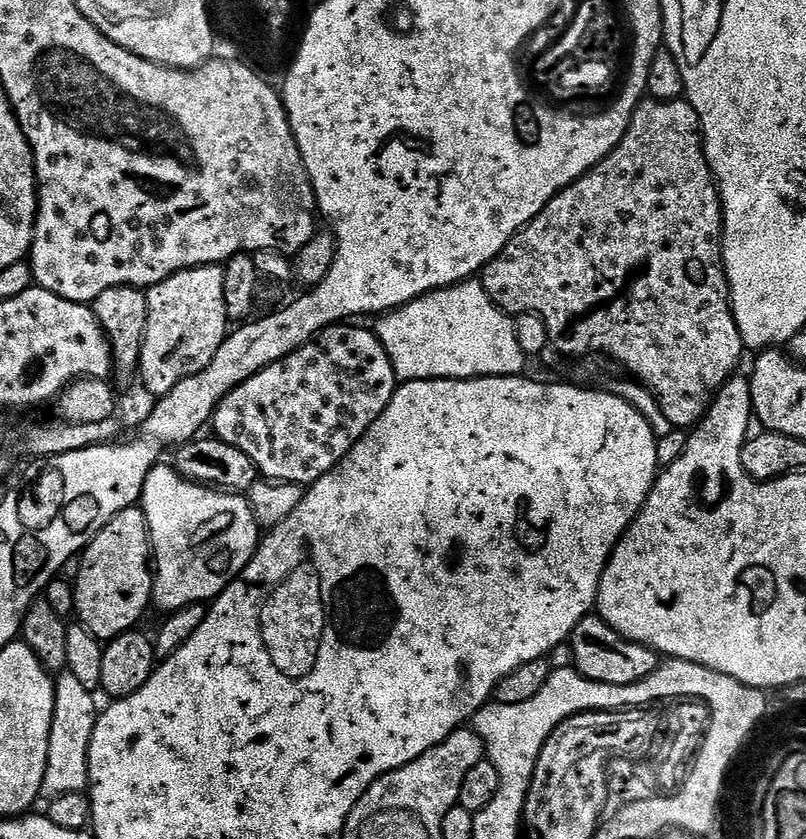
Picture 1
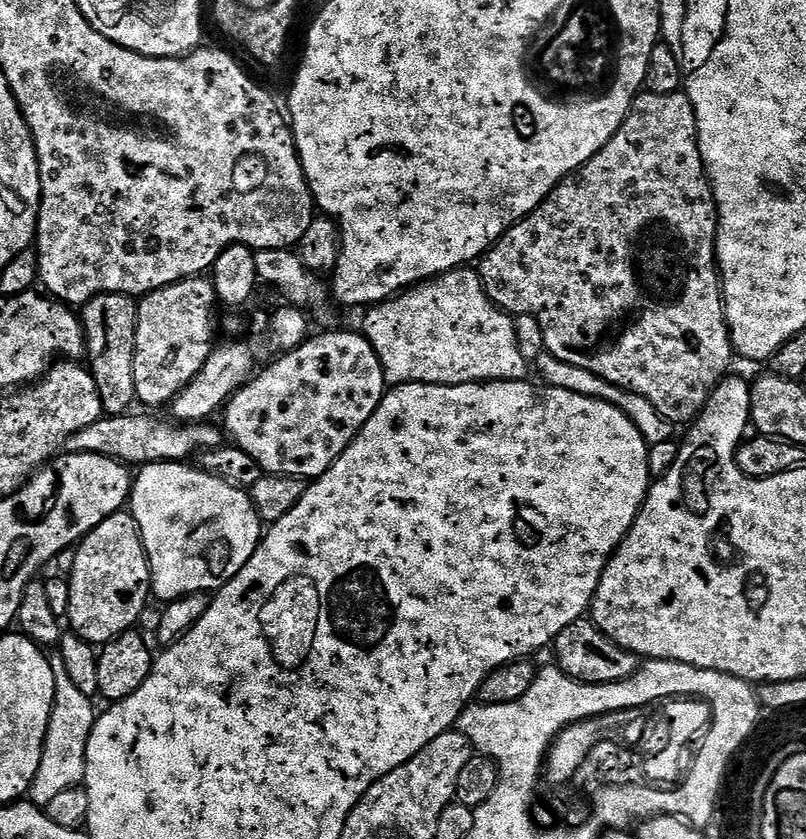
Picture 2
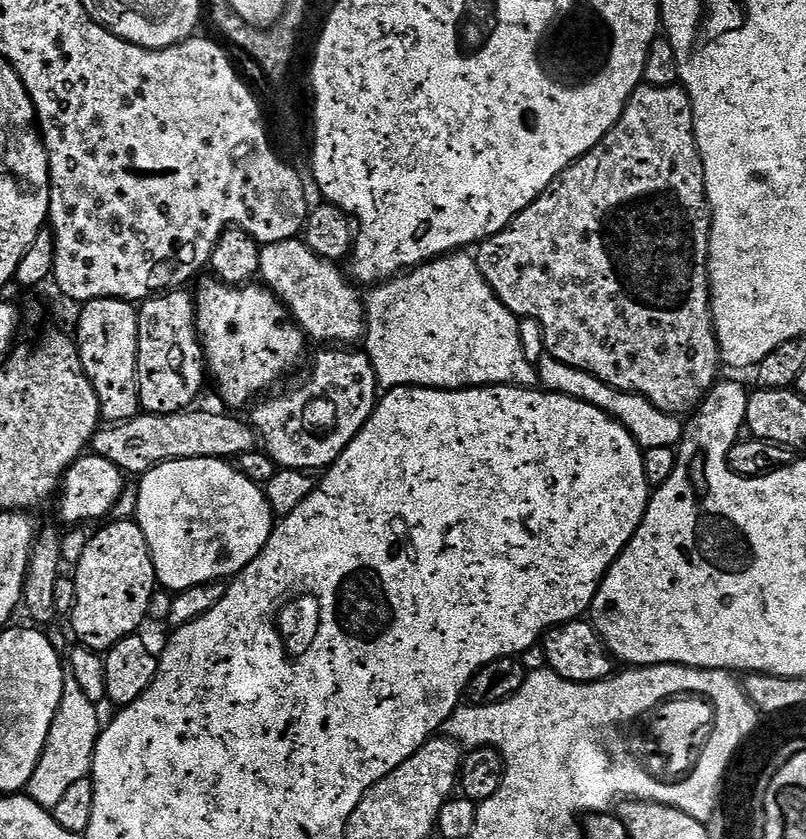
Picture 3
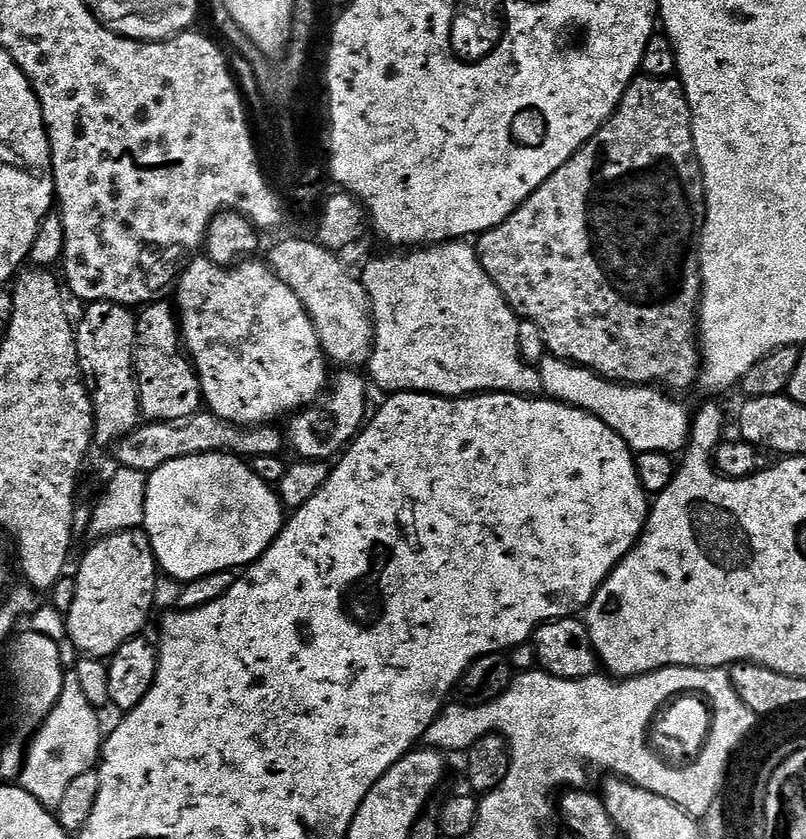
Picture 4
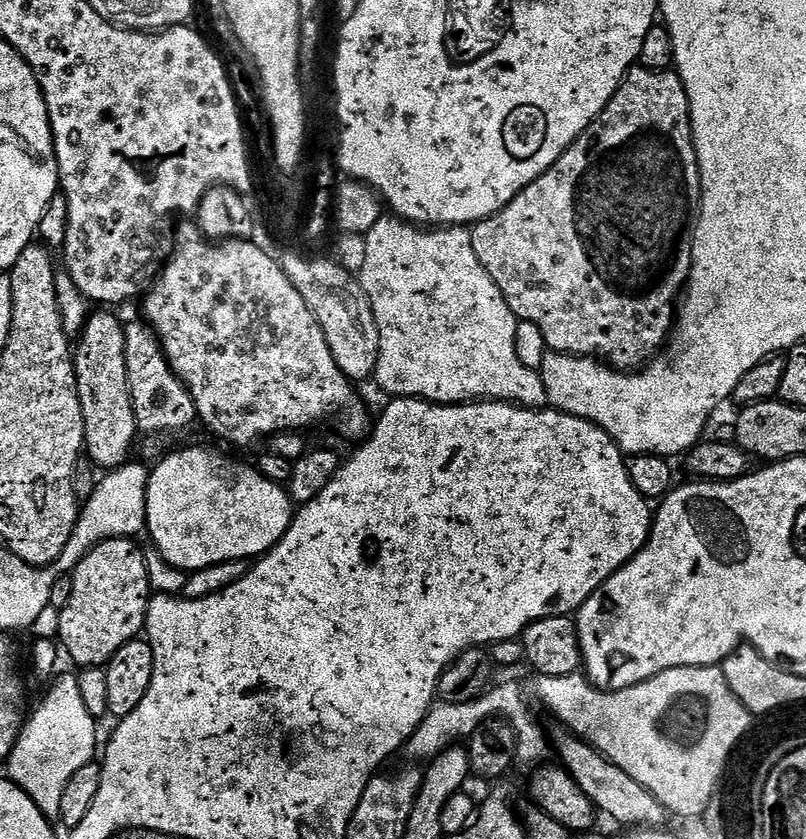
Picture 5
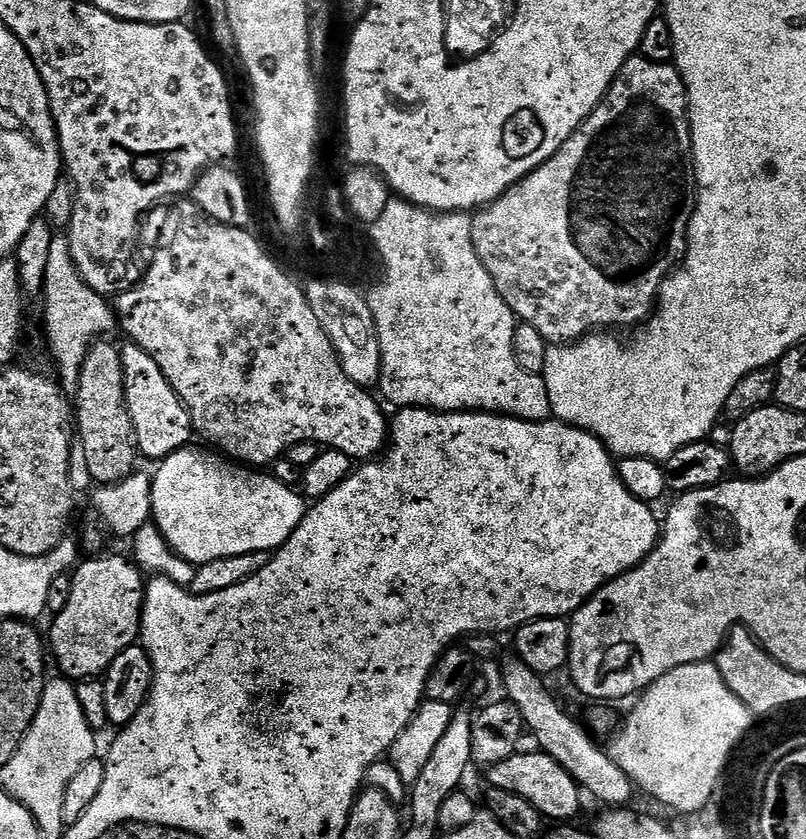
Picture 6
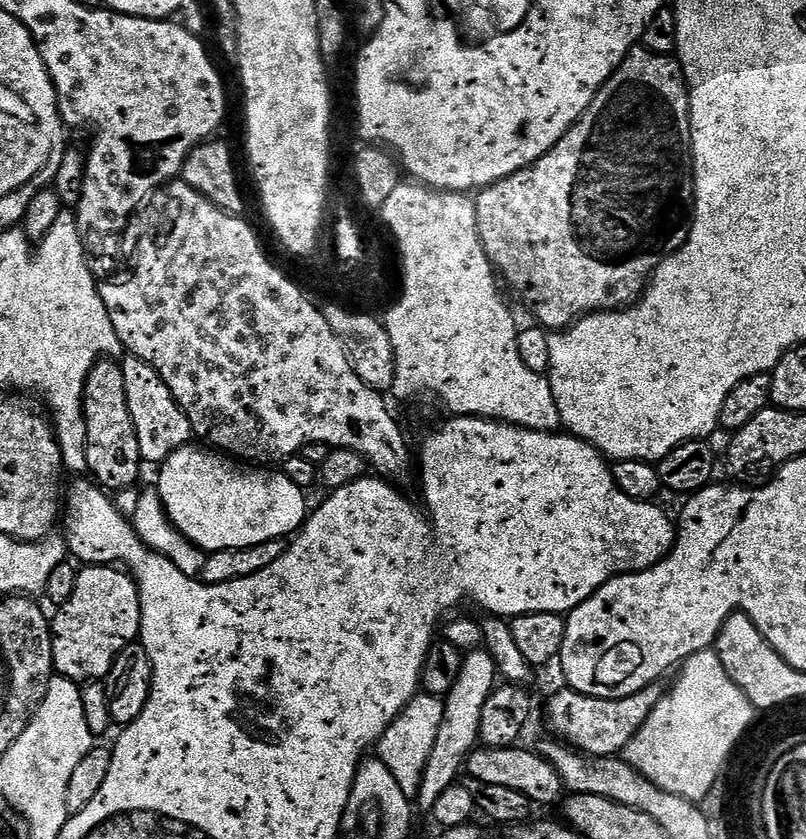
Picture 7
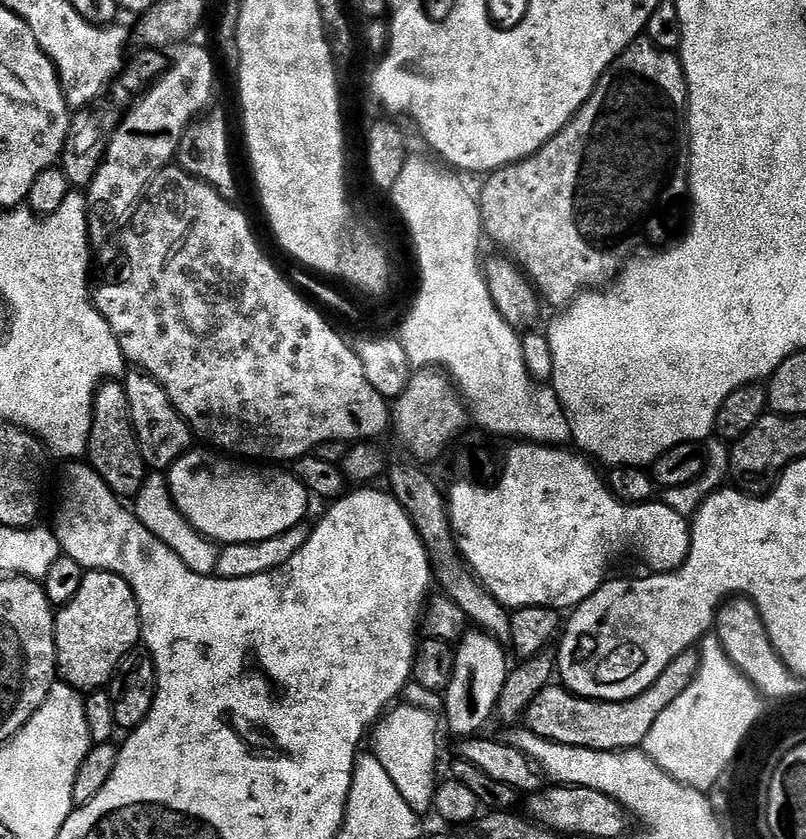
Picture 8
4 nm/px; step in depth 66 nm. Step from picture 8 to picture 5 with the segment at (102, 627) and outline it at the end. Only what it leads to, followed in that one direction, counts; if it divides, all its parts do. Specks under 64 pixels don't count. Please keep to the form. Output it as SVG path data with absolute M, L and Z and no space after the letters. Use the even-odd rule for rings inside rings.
M125 538L122 540L103 540L100 544L96 545L96 548L90 553L86 554L86 558L82 558L82 562L78 565L76 568L76 571L71 573L72 577L72 593L70 594L70 602L65 606L65 608L59 609L58 616L60 616L60 640L59 643L62 645L64 643L64 648L66 651L68 651L68 656L70 659L73 660L74 663L76 663L76 666L79 666L80 668L98 668L104 665L107 665L108 661L112 659L112 656L118 651L122 650L122 646L126 646L126 642L130 642L131 640L137 639L145 631L146 628L146 621L148 618L148 601L150 597L153 595L153 588L151 586L151 582L148 580L148 568L147 568L147 562L145 560L145 549L140 549L138 545L136 545L137 541L132 538Z

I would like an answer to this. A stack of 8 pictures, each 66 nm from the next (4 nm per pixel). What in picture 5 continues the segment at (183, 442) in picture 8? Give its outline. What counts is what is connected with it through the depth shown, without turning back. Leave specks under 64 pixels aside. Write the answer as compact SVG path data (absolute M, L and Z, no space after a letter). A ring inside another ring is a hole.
M147 323L128 324L124 329L126 334L126 370L128 371L128 381L132 391L132 405L136 415L136 426L144 434L160 434L156 432L180 432L183 428L188 428L193 423L197 423L196 403L194 398L189 394L188 388L179 377L176 371L170 366L168 355L165 354L160 340L156 337L155 332Z

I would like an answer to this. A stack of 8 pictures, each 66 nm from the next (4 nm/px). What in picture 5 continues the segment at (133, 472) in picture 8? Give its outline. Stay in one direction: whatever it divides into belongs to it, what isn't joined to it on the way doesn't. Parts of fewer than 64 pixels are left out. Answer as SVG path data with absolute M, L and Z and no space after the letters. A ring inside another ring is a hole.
M96 310L88 317L84 331L79 333L78 343L74 348L74 359L76 362L76 377L78 378L78 398L82 402L82 412L86 422L86 434L84 435L84 447L86 456L97 469L111 470L120 468L129 463L132 452L132 443L138 437L136 426L136 415L132 405L132 391L128 381L126 370L126 334L125 325L112 310Z

